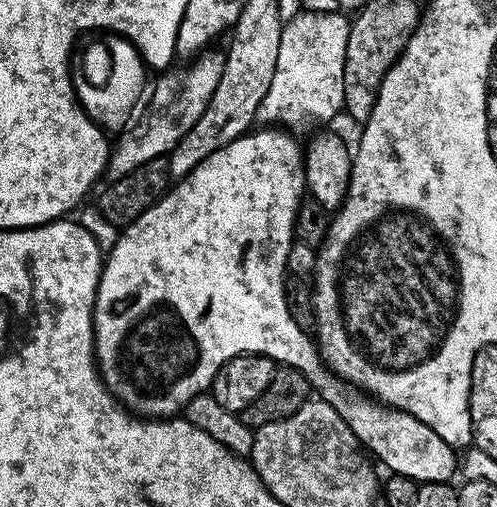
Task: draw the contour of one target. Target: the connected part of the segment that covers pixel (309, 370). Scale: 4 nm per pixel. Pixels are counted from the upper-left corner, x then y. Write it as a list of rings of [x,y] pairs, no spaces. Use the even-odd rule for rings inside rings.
[[[254,129],[239,139],[234,139],[228,145],[216,149],[216,153],[204,157],[204,161],[200,161],[200,165],[196,165],[196,169],[192,169],[185,177],[177,180],[161,199],[157,199],[147,211],[140,213],[140,217],[136,217],[136,221],[119,234],[122,236],[115,241],[114,248],[108,251],[102,264],[102,276],[98,282],[96,301],[94,302],[94,357],[102,382],[127,411],[139,417],[174,417],[186,408],[188,401],[192,401],[192,397],[211,390],[216,373],[232,357],[267,355],[269,359],[274,360],[275,364],[294,367],[300,373],[304,373],[311,388],[328,405],[332,405],[332,409],[336,409],[336,413],[340,413],[340,417],[344,417],[348,429],[352,429],[358,442],[379,464],[382,462],[387,467],[387,472],[408,477],[419,485],[450,483],[453,480],[454,470],[458,467],[458,459],[454,456],[457,455],[455,448],[450,447],[448,441],[444,441],[444,437],[440,437],[440,433],[436,433],[436,429],[428,429],[428,425],[424,425],[424,421],[420,421],[396,407],[388,407],[385,403],[380,403],[377,399],[367,395],[366,392],[358,390],[357,387],[343,383],[327,367],[317,342],[303,329],[300,329],[300,326],[296,325],[291,314],[288,313],[288,301],[285,300],[285,285],[288,276],[286,262],[288,261],[288,253],[296,241],[294,222],[306,191],[306,161],[303,144],[301,142],[298,144],[289,130],[276,130],[278,129]]]

